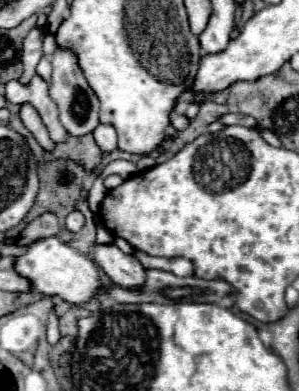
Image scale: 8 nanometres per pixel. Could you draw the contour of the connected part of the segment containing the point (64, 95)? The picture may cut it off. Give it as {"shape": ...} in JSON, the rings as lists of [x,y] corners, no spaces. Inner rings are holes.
{"shape":[[[58,48],[52,54],[52,84],[50,84],[50,96],[58,104],[60,110],[60,122],[68,130],[70,136],[84,136],[96,130],[98,126],[98,98],[82,78],[82,72],[78,70],[76,58],[70,50]]]}

